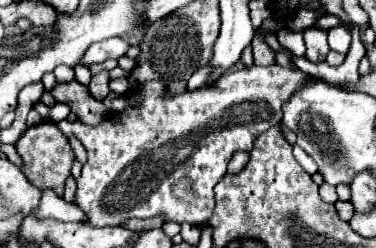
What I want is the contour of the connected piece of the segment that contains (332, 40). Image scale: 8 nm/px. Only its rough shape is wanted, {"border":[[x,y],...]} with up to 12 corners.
{"border":[[346,27],[328,31],[332,51],[348,53],[350,31]]}

